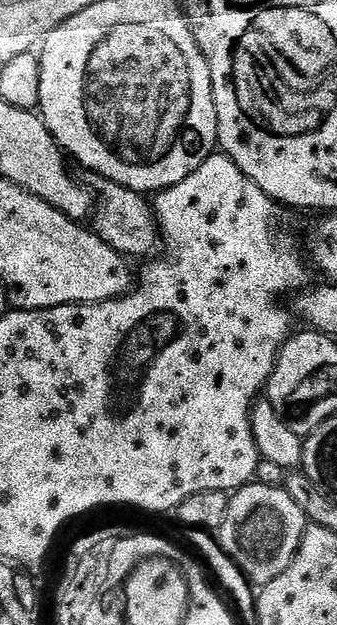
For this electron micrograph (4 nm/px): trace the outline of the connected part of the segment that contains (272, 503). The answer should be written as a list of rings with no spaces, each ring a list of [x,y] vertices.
[[[252,482],[229,496],[227,514],[219,532],[221,548],[235,561],[250,584],[266,587],[291,565],[305,536],[307,520],[303,509],[291,501],[284,487],[272,487]]]

